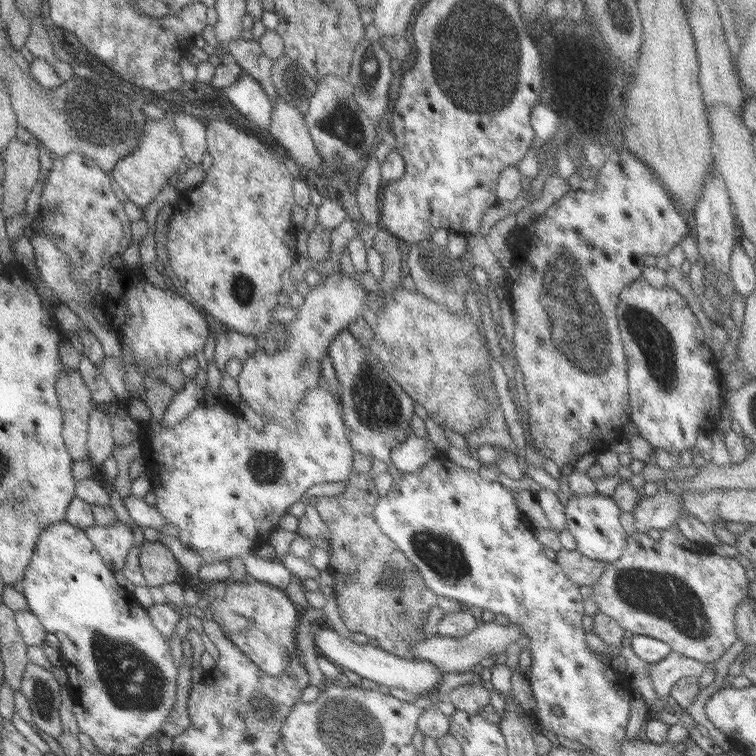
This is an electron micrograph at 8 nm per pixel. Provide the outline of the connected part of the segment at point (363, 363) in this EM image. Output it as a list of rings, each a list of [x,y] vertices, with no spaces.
[[[346,330],[341,331],[328,346],[328,359],[338,382],[338,402],[340,405],[343,426],[351,448],[359,452],[369,461],[380,460],[390,464],[389,452],[401,444],[412,432],[411,415],[413,401],[401,390],[401,387],[383,370],[381,363],[375,358],[372,349],[364,349]]]

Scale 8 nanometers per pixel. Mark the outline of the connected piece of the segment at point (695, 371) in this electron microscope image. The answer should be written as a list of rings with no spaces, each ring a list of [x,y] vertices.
[[[640,277],[625,286],[616,304],[618,329],[626,354],[628,421],[651,448],[663,448],[673,456],[691,450],[700,432],[710,431],[716,426],[714,416],[722,402],[724,389],[712,352],[704,343],[701,327],[689,310],[687,303],[673,288],[663,286],[655,289]]]

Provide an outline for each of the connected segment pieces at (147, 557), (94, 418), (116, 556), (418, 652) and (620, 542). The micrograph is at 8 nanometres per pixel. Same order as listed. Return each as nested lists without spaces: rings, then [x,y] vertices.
[[[158,541],[138,547],[138,563],[147,588],[183,580],[182,570],[171,551]]]
[[[92,401],[92,409],[87,418],[87,456],[93,469],[100,470],[100,464],[103,460],[112,454],[114,442],[111,436],[111,426],[109,418],[104,414],[104,410],[97,411],[94,406],[97,405]]]
[[[117,519],[109,526],[95,526],[84,528],[83,532],[93,545],[95,552],[112,570],[123,568],[123,563],[129,549],[134,545],[132,531]]]
[[[487,622],[477,626],[471,633],[465,636],[443,638],[437,634],[428,636],[422,642],[417,642],[413,648],[409,648],[411,657],[416,660],[429,662],[442,674],[465,674],[483,659],[494,659],[504,651],[511,642],[517,642],[521,637],[521,629],[517,625],[505,627],[495,622]]]
[[[597,493],[595,496],[571,495],[565,502],[563,510],[566,529],[573,537],[575,551],[597,562],[610,563],[619,558],[626,545],[626,534],[617,521],[620,510],[613,499]]]

